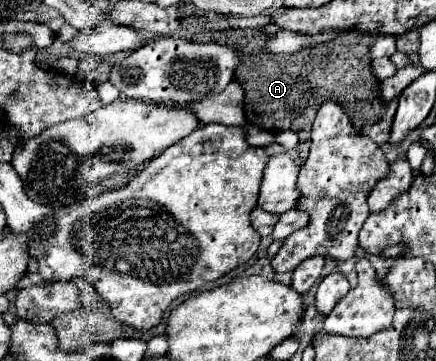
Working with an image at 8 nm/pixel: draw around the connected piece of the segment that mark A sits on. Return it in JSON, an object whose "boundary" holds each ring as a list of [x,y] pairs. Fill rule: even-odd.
{"boundary":[[[276,26],[270,34],[260,32],[260,28],[230,30],[220,40],[226,46],[242,50],[240,64],[236,66],[236,82],[244,88],[246,94],[244,112],[248,124],[268,132],[294,130],[300,136],[298,150],[304,160],[308,150],[308,146],[304,144],[310,142],[310,132],[306,132],[306,126],[312,126],[316,112],[324,102],[342,102],[342,108],[350,116],[356,130],[362,130],[364,126],[376,124],[380,120],[386,106],[380,98],[380,82],[372,76],[368,58],[368,50],[374,44],[376,36],[346,32],[334,42],[306,46],[294,54],[272,54],[266,50],[266,42],[276,30]]]}

